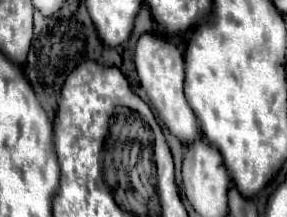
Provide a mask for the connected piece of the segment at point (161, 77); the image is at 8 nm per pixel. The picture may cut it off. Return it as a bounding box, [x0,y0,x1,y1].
[134,34,198,144]

